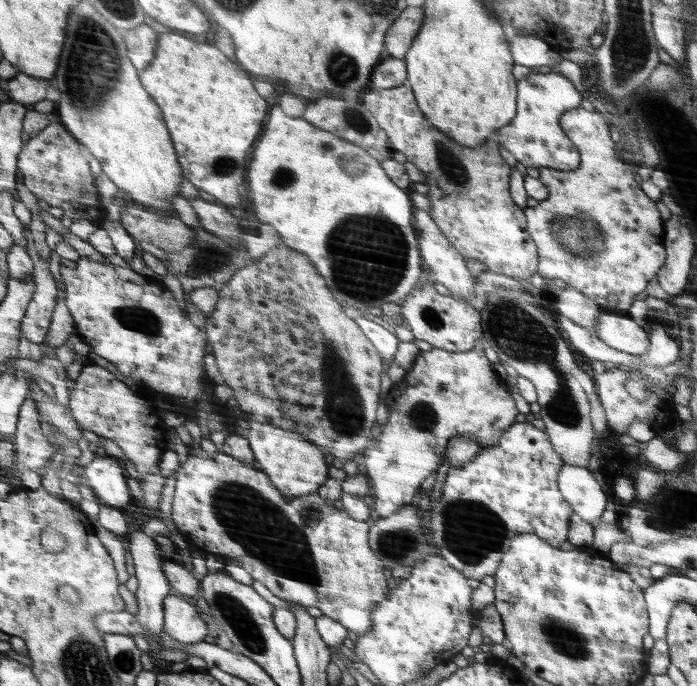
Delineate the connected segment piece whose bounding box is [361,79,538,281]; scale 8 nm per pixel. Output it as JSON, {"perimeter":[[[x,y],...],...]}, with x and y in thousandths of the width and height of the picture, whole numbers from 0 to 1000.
{"perimeter":[[[582,115],[574,125],[567,125],[565,128],[545,130],[541,133],[524,131],[518,137],[518,144],[521,146],[521,153],[534,165],[534,171],[537,171],[541,181],[554,192],[557,203],[560,203],[560,208],[562,208],[562,214],[565,214],[570,222],[580,226],[581,235],[594,239],[594,242],[597,242],[597,245],[605,249],[605,254],[611,257],[608,268],[614,270],[613,286],[614,290],[617,290],[617,296],[620,296],[618,305],[615,306],[617,313],[623,318],[624,327],[630,328],[631,338],[634,338],[637,344],[641,344],[641,348],[647,351],[656,363],[659,363],[659,367],[666,376],[669,376],[669,380],[686,379],[700,389],[700,395],[732,402],[732,405],[740,408],[746,405],[746,408],[760,410],[760,404],[770,397],[770,359],[763,347],[760,347],[760,340],[756,337],[753,309],[749,309],[749,305],[745,300],[740,300],[733,287],[733,277],[729,277],[729,254],[733,254],[735,245],[732,245],[732,242],[720,233],[717,219],[714,219],[714,204],[709,200],[706,204],[700,203],[692,208],[692,211],[686,211],[686,214],[680,216],[666,214],[664,211],[654,210],[651,204],[643,204],[643,201],[640,201],[630,188],[620,184],[620,178],[608,175],[608,169],[605,169],[605,159],[603,159],[601,153],[597,152],[594,130],[585,120],[585,115]]]}

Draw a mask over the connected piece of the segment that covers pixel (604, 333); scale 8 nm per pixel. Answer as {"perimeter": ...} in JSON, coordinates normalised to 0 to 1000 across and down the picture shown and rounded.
{"perimeter":[[[872,450],[857,464],[855,481],[855,490],[867,501],[908,517],[924,516],[934,501],[930,487],[912,468],[898,464],[898,458],[872,456]]]}

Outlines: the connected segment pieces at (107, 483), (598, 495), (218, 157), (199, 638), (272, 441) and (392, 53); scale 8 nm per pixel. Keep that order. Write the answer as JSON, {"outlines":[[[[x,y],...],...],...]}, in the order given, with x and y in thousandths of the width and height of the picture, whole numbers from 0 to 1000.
{"outlines":[[[[145,659],[115,690],[128,698],[141,729],[149,736],[174,739],[194,733],[174,671]]],[[[809,676],[802,688],[801,710],[835,758],[855,762],[867,749],[872,726],[842,681]]],[[[235,50],[227,82],[204,117],[238,163],[264,257],[310,292],[344,297],[341,271],[360,243],[362,213],[385,166],[382,146],[367,137],[356,108],[304,64],[287,64],[261,50]]],[[[244,867],[238,873],[237,920],[268,939],[293,937],[296,910],[287,889],[263,870]]],[[[344,602],[359,618],[356,625],[356,641],[359,653],[363,656],[367,673],[373,676],[376,688],[383,690],[390,706],[400,713],[412,726],[436,723],[455,717],[465,704],[469,703],[471,681],[468,668],[461,653],[448,643],[436,638],[426,630],[416,630],[406,624],[399,624],[390,617],[373,618],[366,614],[360,602]]],[[[585,10],[560,41],[555,51],[555,83],[578,85],[607,38],[610,17],[605,10]]]]}

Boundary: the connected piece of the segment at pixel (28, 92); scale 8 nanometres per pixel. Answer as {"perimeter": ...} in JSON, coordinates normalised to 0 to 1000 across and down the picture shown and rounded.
{"perimeter":[[[36,105],[26,106],[13,118],[16,134],[14,146],[37,149],[42,155],[46,150],[56,150],[69,143],[69,131],[75,128],[75,120],[66,114],[49,114]]]}

